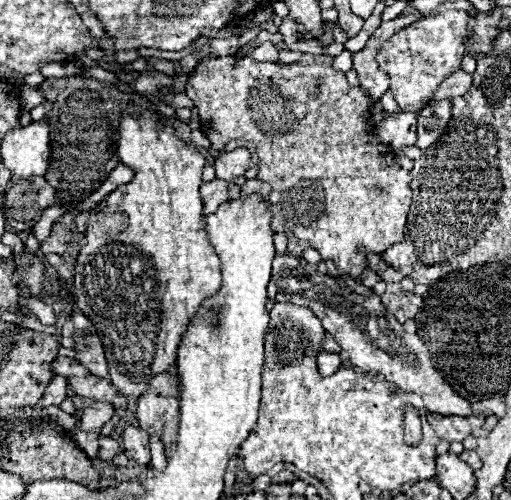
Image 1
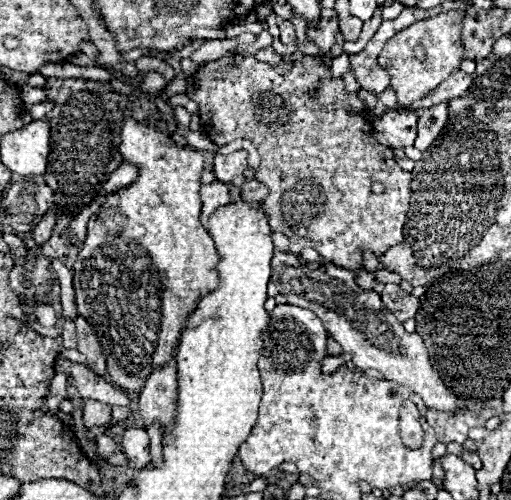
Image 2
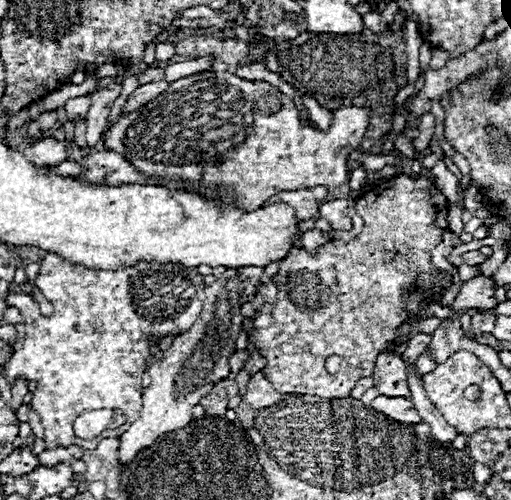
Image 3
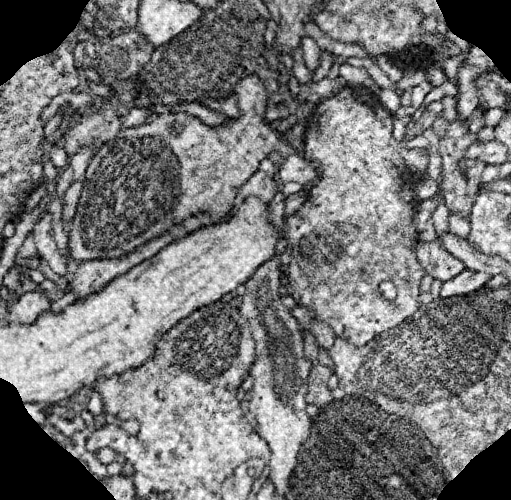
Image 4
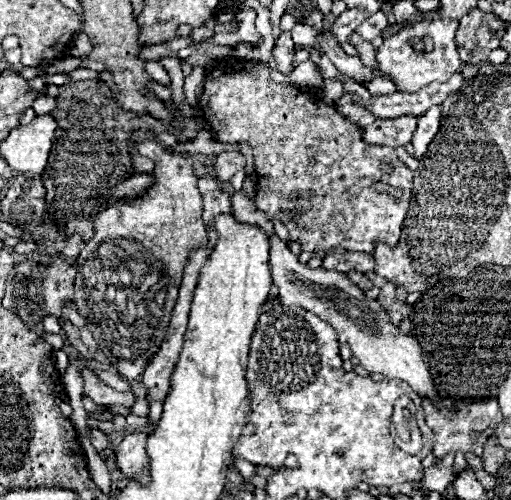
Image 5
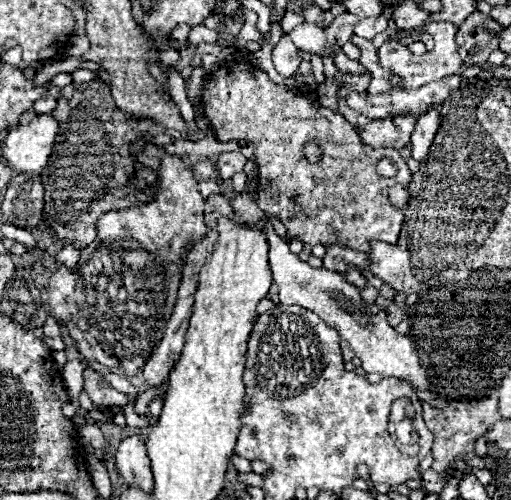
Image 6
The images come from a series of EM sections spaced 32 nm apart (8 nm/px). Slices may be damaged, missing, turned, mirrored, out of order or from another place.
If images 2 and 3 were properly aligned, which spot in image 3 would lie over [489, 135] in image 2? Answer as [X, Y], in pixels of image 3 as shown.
[396, 469]

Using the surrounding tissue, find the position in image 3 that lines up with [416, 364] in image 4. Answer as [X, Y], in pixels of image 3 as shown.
[308, 440]

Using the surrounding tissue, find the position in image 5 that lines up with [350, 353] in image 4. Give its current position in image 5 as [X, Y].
[395, 258]

